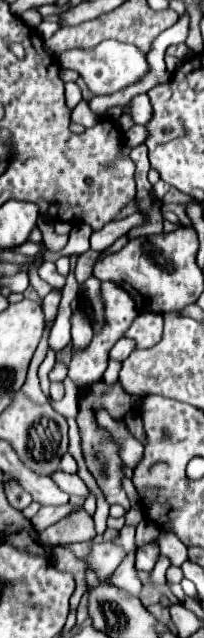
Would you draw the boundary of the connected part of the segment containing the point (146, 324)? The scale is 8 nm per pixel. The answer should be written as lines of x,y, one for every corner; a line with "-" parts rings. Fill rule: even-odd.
140,314
126,336
136,340
138,348
150,348
150,344
158,344
162,338
162,322
160,314

